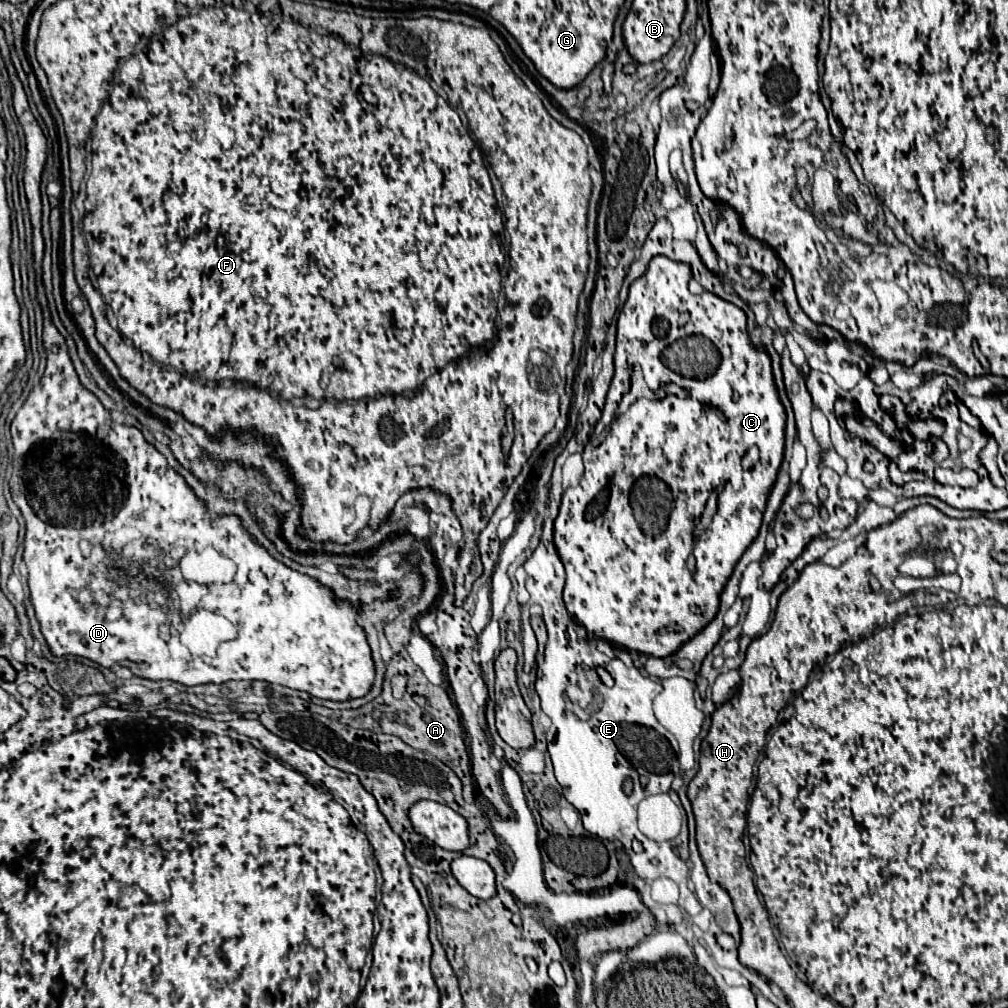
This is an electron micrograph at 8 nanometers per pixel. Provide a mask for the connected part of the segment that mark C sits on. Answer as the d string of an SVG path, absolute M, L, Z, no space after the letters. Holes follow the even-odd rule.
M657 255L651 259L647 273L631 283L629 297L617 321L615 377L603 417L595 425L583 451L585 473L577 485L563 491L555 519L555 545L567 571L563 599L569 615L597 639L655 657L679 651L679 647L691 639L689 635L699 633L717 615L721 589L759 533L767 491L771 491L771 483L777 479L785 449L787 413L777 393L769 353L751 343L743 309L711 291L693 295L689 291L691 277L693 273L687 263ZM693 333L709 337L721 353L717 373L705 381L687 379L661 363L661 351L667 347L665 341ZM633 365L641 367L655 399L639 399L627 411L619 413L619 401L631 387ZM755 449L757 457L753 457L753 465L745 465L745 459L749 459ZM641 475L659 475L673 491L669 525L659 537L645 535L629 507L629 491ZM711 497L715 497L717 503L713 519L697 533L697 525L701 525Z

